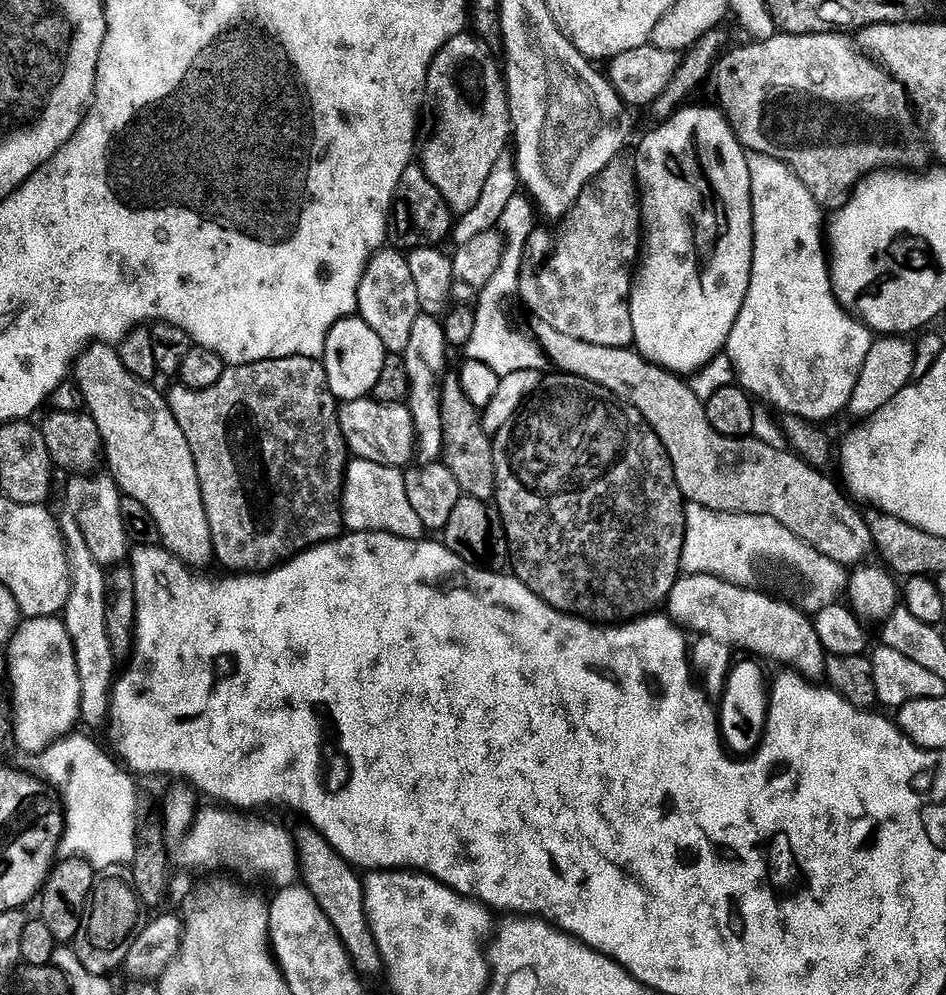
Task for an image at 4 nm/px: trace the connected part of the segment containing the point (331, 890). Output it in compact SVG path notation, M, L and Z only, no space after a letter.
M303 827L294 832L298 876L303 887L308 888L310 894L314 894L318 906L322 906L333 930L344 943L348 957L356 965L356 971L367 974L376 967L379 969L382 964L380 951L374 942L374 934L368 924L368 915L364 913L363 879L358 875L357 869L341 858L338 850L330 846L330 842L326 842L326 838L317 828Z

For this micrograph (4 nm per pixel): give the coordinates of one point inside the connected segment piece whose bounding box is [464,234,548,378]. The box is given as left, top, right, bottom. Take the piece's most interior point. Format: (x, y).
(494, 341)

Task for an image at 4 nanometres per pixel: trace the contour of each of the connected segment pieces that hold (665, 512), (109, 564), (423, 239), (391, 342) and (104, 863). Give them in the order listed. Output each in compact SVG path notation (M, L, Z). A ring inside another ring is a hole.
M556 374L553 380L543 381L539 391L516 413L508 427L495 433L492 449L496 471L494 508L500 513L500 521L504 524L507 551L512 551L511 571L538 599L554 610L601 626L619 626L639 620L667 605L670 590L674 590L682 575L680 559L687 532L686 501L674 478L674 466L663 442L635 406L618 399L614 393L606 390L606 386L584 381L580 376Z
M73 475L68 484L68 508L71 519L76 521L78 530L82 530L82 538L86 538L86 546L90 546L90 554L94 554L94 562L98 562L100 567L111 570L123 565L130 556L130 533L126 525L122 522L122 495L120 488L112 479L111 475Z
M413 162L402 174L402 178L396 187L396 199L392 201L392 215L390 217L390 240L397 249L413 250L415 248L436 248L443 245L444 239L448 240L453 235L454 213L448 207L446 198L430 182L430 178L425 174L423 167L419 163Z
M385 246L372 257L366 266L358 290L359 319L366 321L370 330L382 338L384 347L392 354L403 354L410 346L415 319L422 313L417 287L410 274L408 256L392 246Z
M69 734L39 753L39 771L59 790L65 805L64 836L60 852L68 858L88 860L97 870L116 868L119 864L131 865L136 859L136 784L133 773L115 764L88 736Z

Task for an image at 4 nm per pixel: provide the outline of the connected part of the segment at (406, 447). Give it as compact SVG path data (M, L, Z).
M352 398L349 404L339 409L340 425L348 439L348 447L361 460L389 464L392 468L403 469L413 463L417 455L416 426L410 409L403 403L380 403L375 398Z

